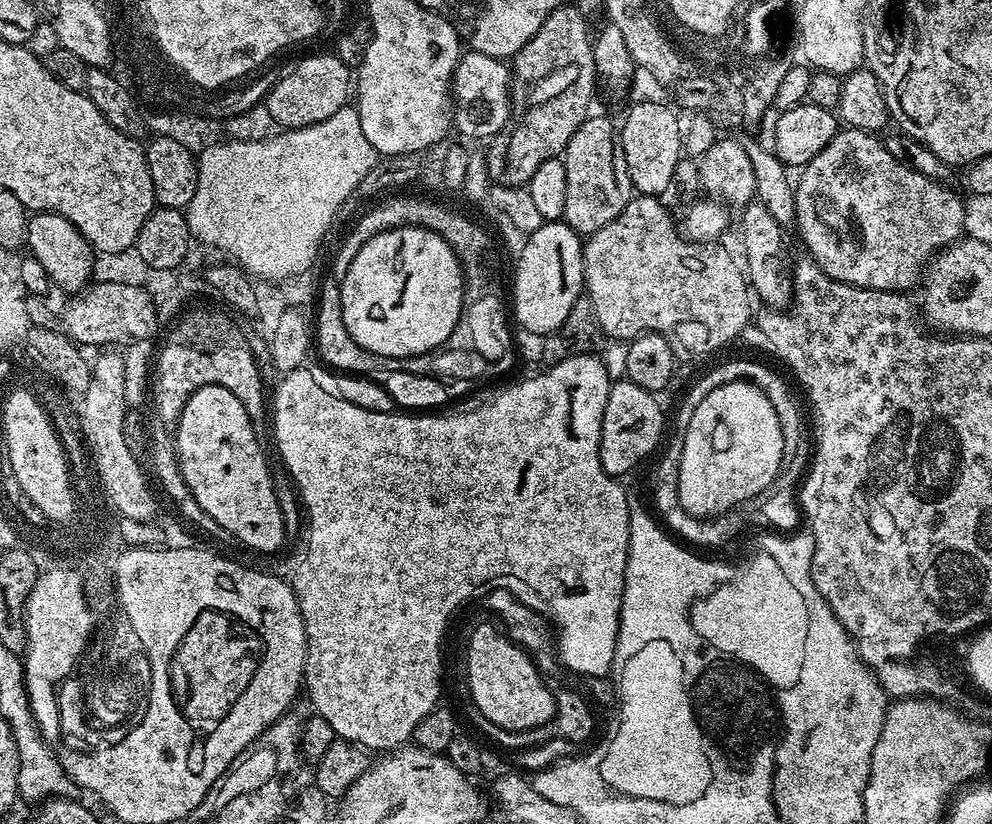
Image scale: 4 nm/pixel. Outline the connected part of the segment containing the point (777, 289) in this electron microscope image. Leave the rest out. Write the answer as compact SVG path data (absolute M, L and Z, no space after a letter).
M753 200L743 207L742 214L742 248L744 250L744 270L751 291L767 307L784 310L791 305L793 294L792 260L786 252L784 233L778 222L770 215L761 202Z

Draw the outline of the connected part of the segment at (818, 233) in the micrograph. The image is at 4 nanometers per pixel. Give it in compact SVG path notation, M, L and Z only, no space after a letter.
M841 127L837 131L836 136L822 150L818 150L818 154L814 154L814 158L805 164L799 173L800 181L796 180L794 184L796 198L796 229L804 239L804 244L808 247L807 255L815 260L816 264L830 278L834 278L843 284L853 284L859 288L869 288L870 290L882 290L883 292L903 293L904 288L912 288L921 283L922 273L925 271L926 265L941 248L947 248L955 240L961 239L964 231L963 218L965 201L959 200L954 193L948 189L947 183L934 180L932 177L922 174L918 170L914 170L911 164L904 164L898 158L894 158L894 154L890 154L890 150L886 150L886 146L873 133L864 132L860 128Z

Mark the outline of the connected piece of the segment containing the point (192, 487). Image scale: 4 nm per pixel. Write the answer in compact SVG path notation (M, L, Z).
M202 386L186 402L174 435L176 463L195 507L215 527L224 527L241 545L257 548L260 552L278 551L286 540L284 518L276 500L273 473L268 470L268 464L264 461L264 452L256 441L259 440L258 433L252 429L242 402L238 402L238 398L234 398L234 394L230 394L230 390L222 386Z

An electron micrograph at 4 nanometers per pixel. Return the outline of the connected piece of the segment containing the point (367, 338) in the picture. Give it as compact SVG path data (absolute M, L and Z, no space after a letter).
M394 228L370 238L358 250L358 254L355 255L349 269L345 272L343 280L339 281L338 285L341 296L342 318L345 320L346 330L350 332L350 337L353 338L358 346L364 347L374 354L392 355L394 358L422 355L424 352L430 352L444 344L450 338L450 334L454 330L465 304L466 285L464 283L464 269L460 266L460 260L456 257L456 252L453 248L437 232L431 232L428 228Z

